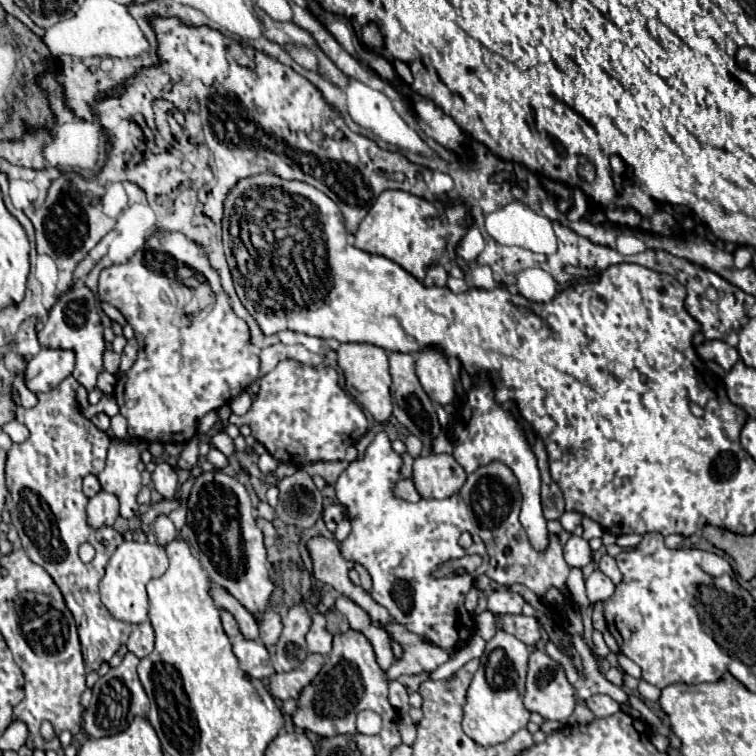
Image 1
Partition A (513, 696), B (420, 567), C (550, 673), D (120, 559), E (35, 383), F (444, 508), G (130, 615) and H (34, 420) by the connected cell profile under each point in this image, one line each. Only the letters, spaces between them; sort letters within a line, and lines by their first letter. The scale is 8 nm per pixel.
A
B F
C
D G
E
H

